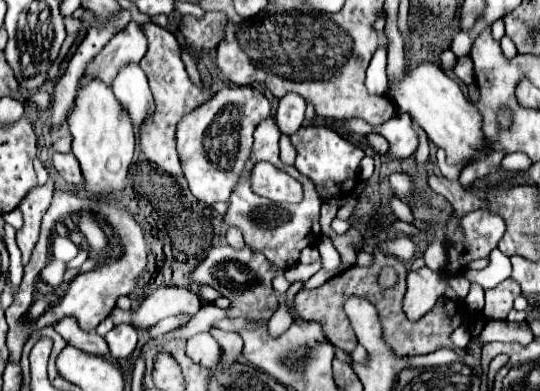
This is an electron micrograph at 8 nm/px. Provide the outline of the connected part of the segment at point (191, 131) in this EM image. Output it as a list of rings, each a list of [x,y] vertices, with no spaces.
[[[225,87],[207,103],[187,113],[177,125],[177,151],[191,193],[205,205],[229,201],[249,153],[253,151],[255,127],[269,119],[271,105],[255,87]]]

